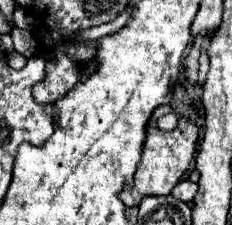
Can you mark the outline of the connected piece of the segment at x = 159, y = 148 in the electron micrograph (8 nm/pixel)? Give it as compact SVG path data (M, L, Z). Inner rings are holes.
M161 106L153 112L151 120L149 120L149 128L147 128L147 138L145 138L145 148L143 148L143 158L137 166L137 172L135 172L135 182L133 186L127 186L125 192L123 192L123 200L127 206L135 206L139 204L139 200L147 194L171 194L173 186L183 178L183 174L187 172L189 168L189 162L193 160L195 156L195 150L197 150L197 138L199 138L199 128L185 116L179 116L179 124L177 128L173 130L159 130L157 128L157 120L163 116L163 114L169 114L173 112L171 106Z

